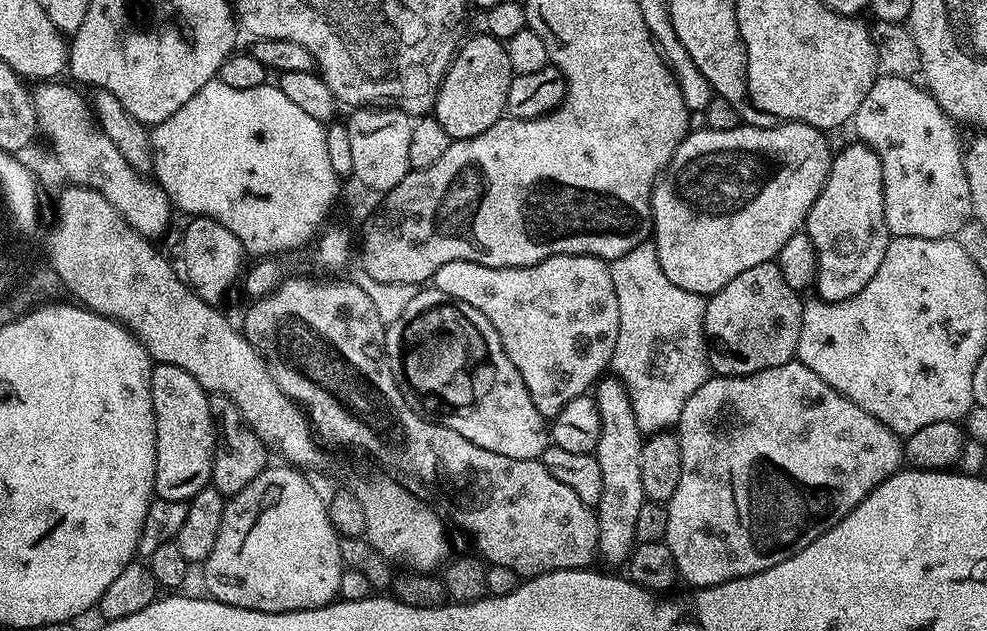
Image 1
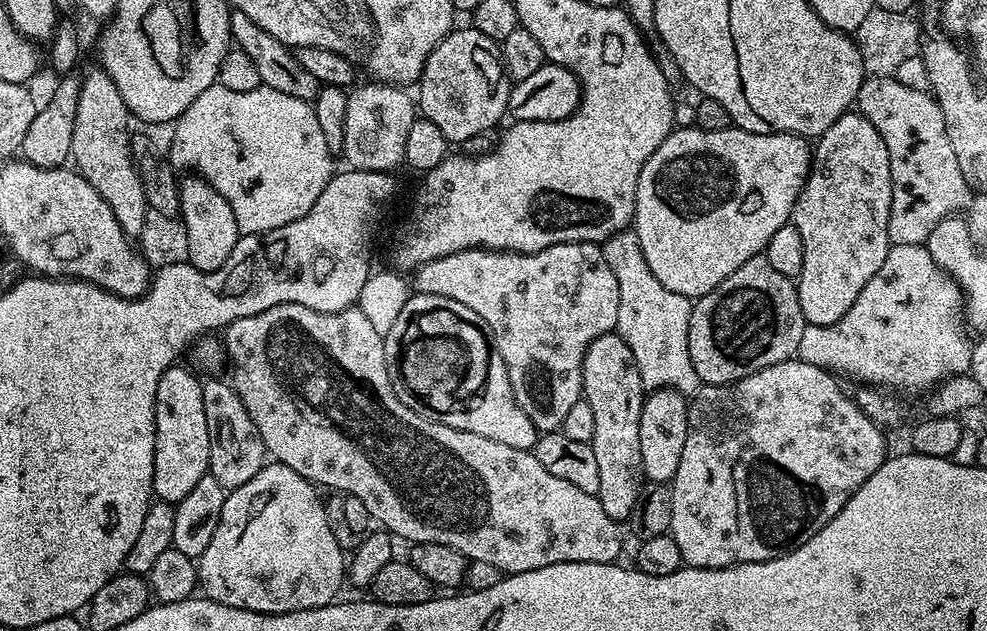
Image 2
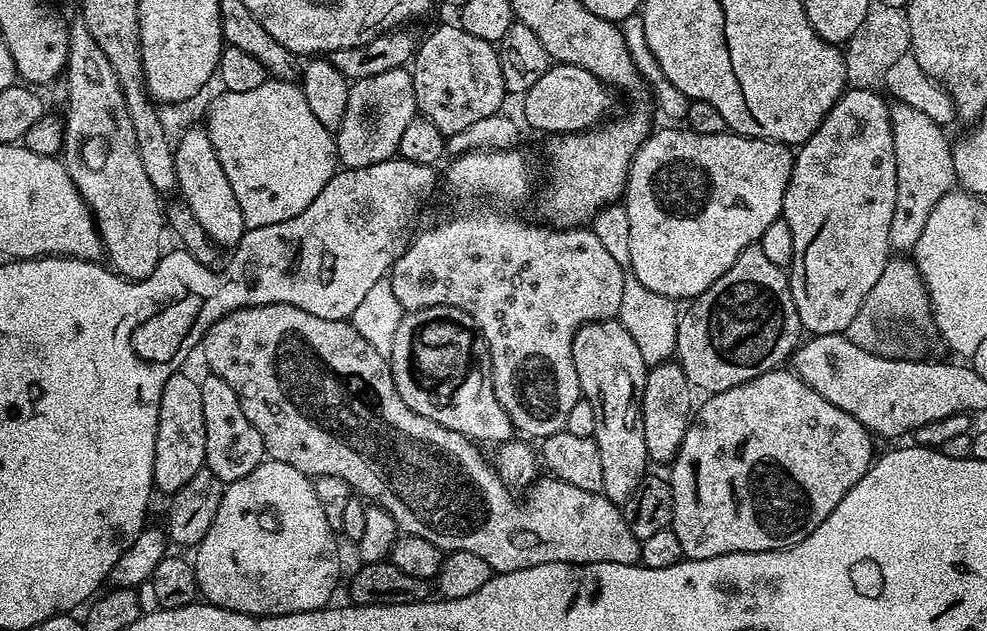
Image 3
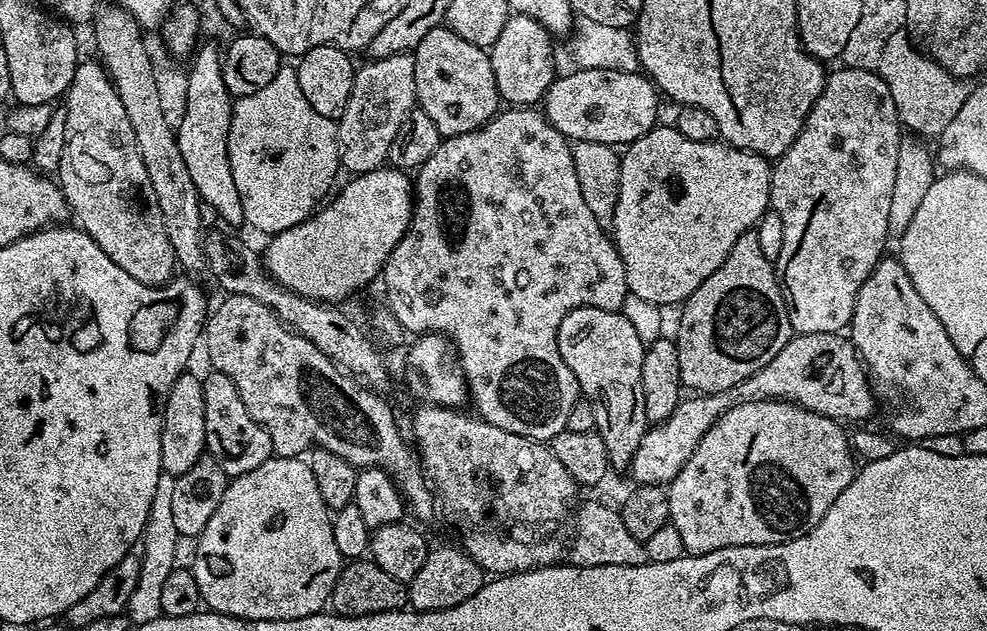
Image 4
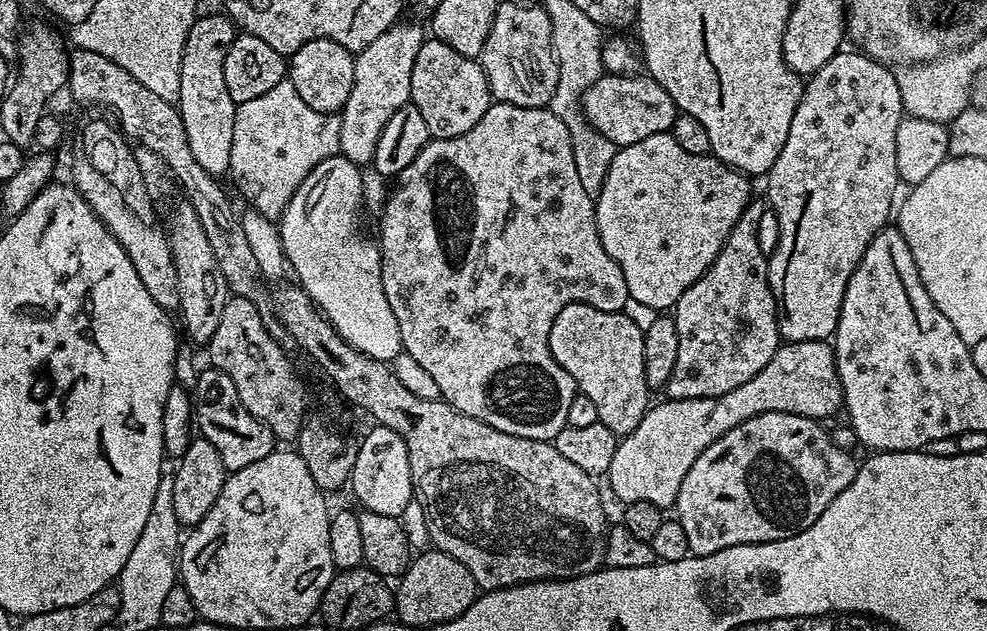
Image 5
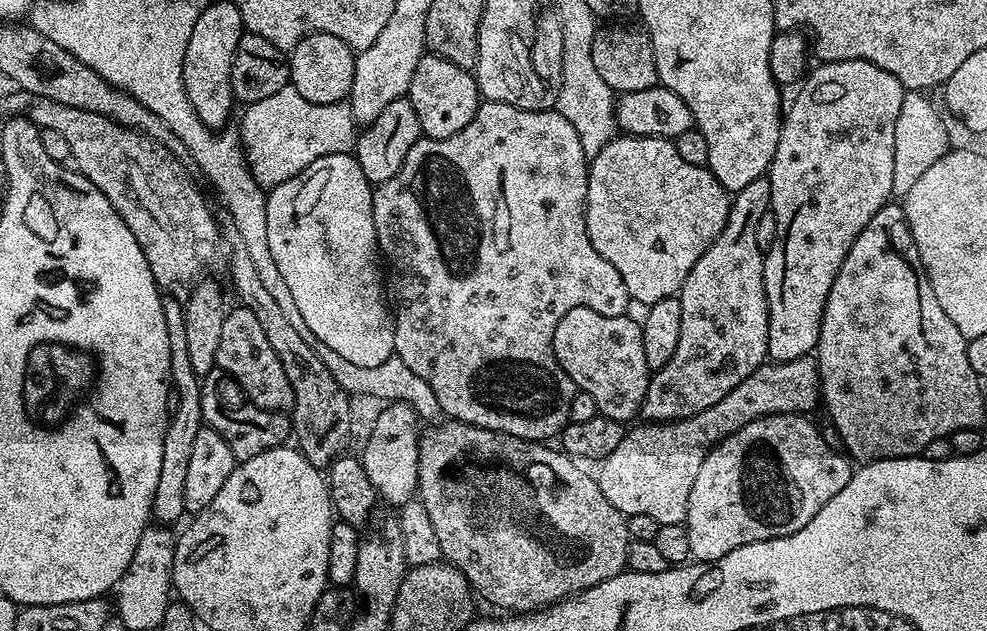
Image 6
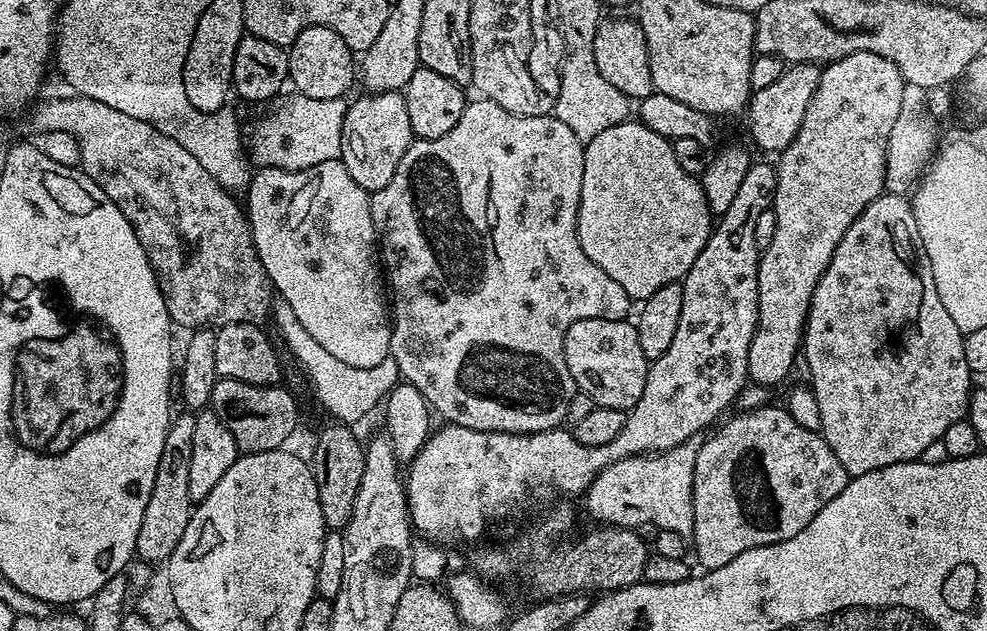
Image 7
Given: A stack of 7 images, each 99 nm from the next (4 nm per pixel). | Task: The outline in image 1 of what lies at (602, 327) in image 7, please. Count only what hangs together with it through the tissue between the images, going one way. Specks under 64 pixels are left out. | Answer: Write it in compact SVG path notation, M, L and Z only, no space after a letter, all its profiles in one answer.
M605 375L595 385L594 399L598 406L598 418L602 418L602 430L598 434L598 446L594 453L602 469L602 494L600 501L594 505L600 539L598 556L608 564L623 565L637 543L635 527L638 512L645 503L642 470L638 466L644 440L634 418L628 392L615 375Z

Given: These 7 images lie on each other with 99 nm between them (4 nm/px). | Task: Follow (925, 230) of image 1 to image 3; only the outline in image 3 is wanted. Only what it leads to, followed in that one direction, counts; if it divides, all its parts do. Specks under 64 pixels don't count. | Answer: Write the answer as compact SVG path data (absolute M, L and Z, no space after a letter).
M893 103L890 122L894 134L894 158L898 194L894 202L894 218L890 218L890 242L893 249L912 250L922 234L922 228L935 204L957 187L950 137L941 125L935 124L926 114L914 110L913 106Z

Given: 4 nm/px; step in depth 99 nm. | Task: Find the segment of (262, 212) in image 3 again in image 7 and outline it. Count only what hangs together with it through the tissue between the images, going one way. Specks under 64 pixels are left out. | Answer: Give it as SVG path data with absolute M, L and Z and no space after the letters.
M292 94L289 100L281 99L277 108L272 108L256 124L250 136L250 159L257 169L281 168L287 172L297 172L318 162L330 162L340 159L342 150L342 122L346 118L349 101L343 96L338 98L306 98Z

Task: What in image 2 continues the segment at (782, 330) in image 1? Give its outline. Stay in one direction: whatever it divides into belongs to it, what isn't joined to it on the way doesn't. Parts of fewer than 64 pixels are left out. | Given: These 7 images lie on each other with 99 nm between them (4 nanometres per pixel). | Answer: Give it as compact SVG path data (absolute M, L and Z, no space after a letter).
M764 255L755 256L750 258L750 262L742 262L742 266L738 266L738 270L730 274L730 278L718 282L714 290L710 290L693 303L688 331L690 362L701 385L732 384L766 366L793 359L798 350L798 342L802 342L805 323L793 277L778 274L778 270L770 266Z

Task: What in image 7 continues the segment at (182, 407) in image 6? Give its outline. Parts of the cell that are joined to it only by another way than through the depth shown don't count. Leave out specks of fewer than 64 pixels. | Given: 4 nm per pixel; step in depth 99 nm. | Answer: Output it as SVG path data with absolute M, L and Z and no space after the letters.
M184 410L173 419L168 425L168 433L166 434L166 442L162 446L162 455L158 458L158 474L154 474L154 490L150 490L150 502L146 502L146 514L142 514L142 530L138 530L138 542L136 543L136 556L141 561L147 562L149 565L156 566L161 562L167 561L170 554L174 554L174 546L178 546L178 542L182 542L182 534L186 530L186 526L192 517L194 502L190 498L190 454L194 451L194 422L196 416L191 411Z

